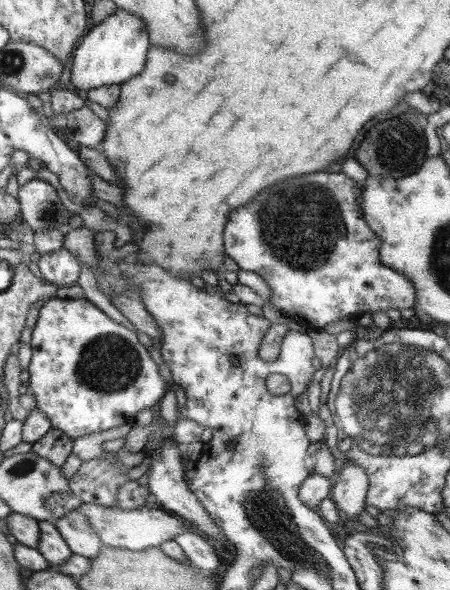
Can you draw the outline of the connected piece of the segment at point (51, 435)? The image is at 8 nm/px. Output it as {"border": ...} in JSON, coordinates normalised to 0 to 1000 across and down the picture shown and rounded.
{"border":[[[109,725],[100,737],[71,751],[67,764],[76,771],[104,780],[122,792],[136,792],[158,766],[160,744],[138,731]]]}

